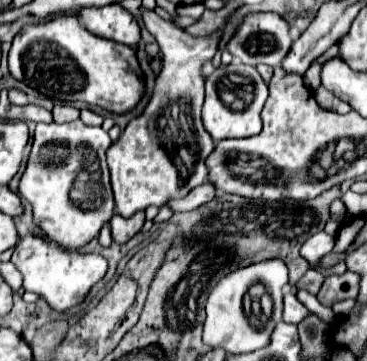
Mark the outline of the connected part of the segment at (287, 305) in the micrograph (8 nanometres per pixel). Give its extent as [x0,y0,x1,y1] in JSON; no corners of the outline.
[284,292,310,324]

